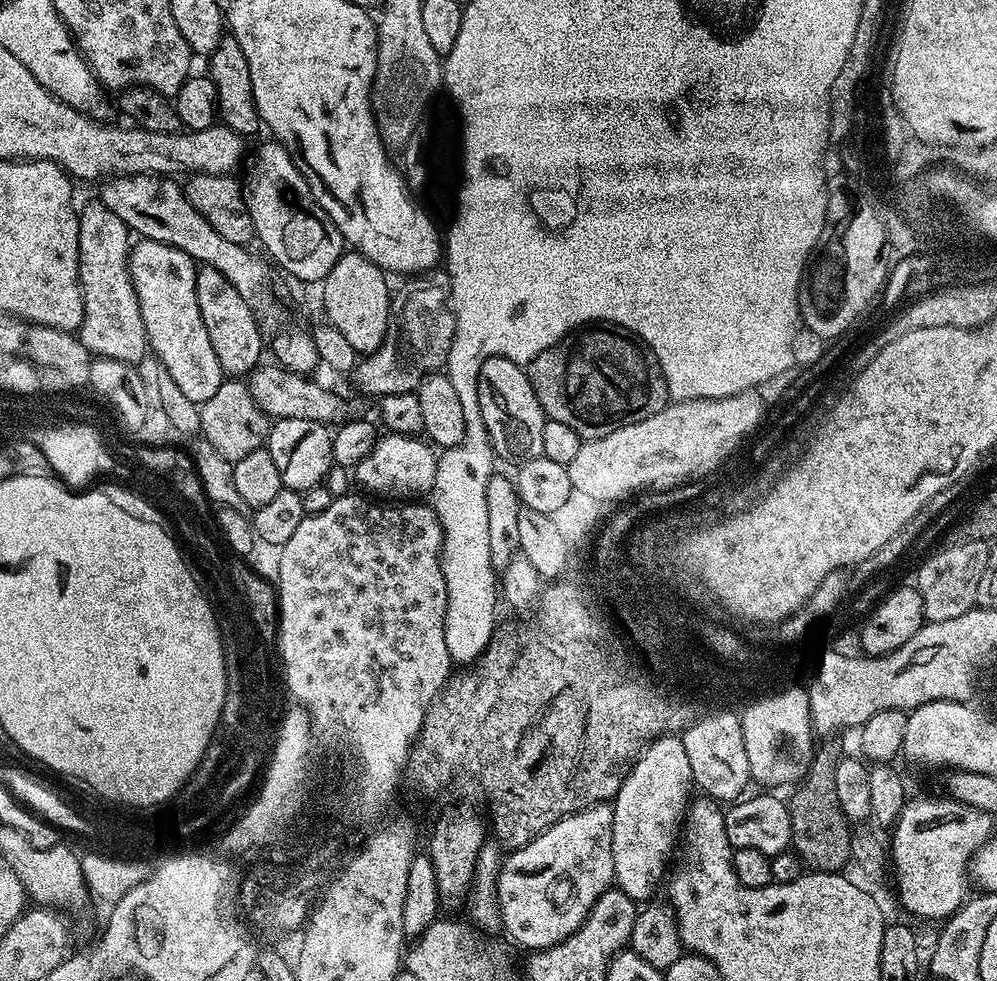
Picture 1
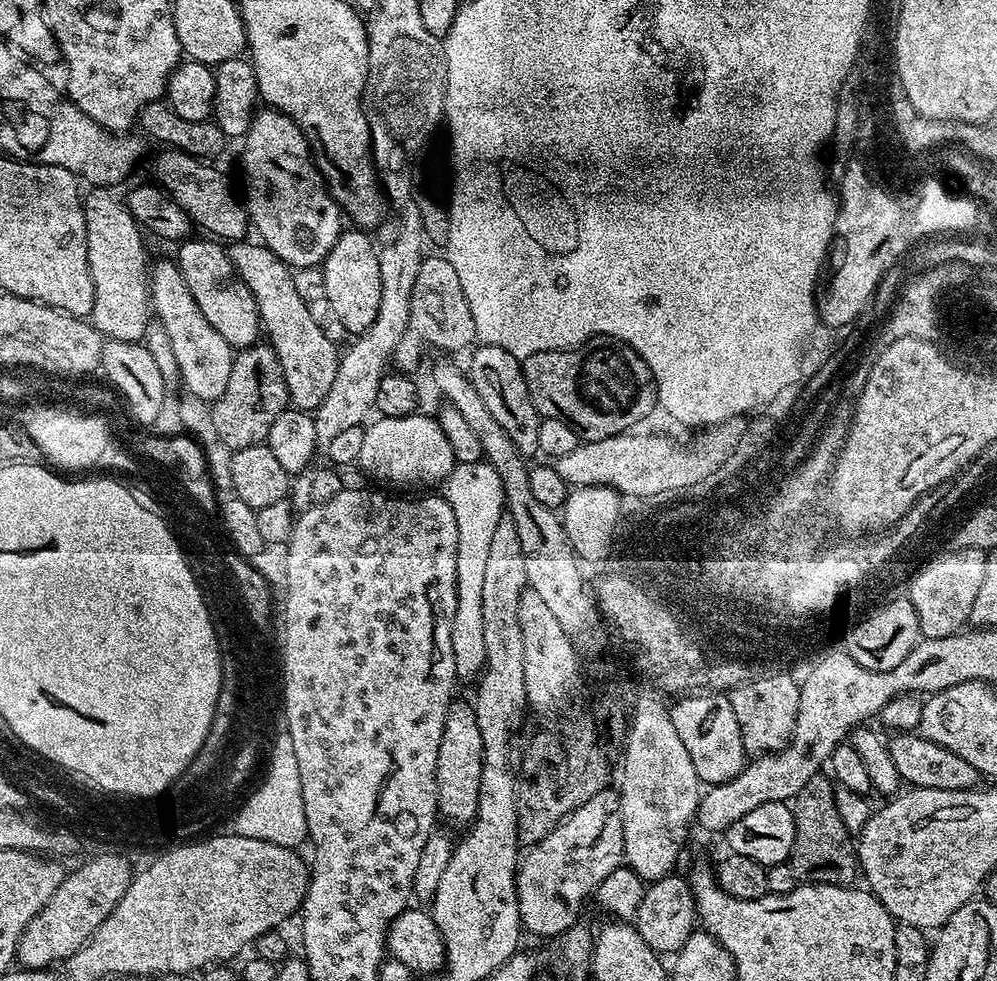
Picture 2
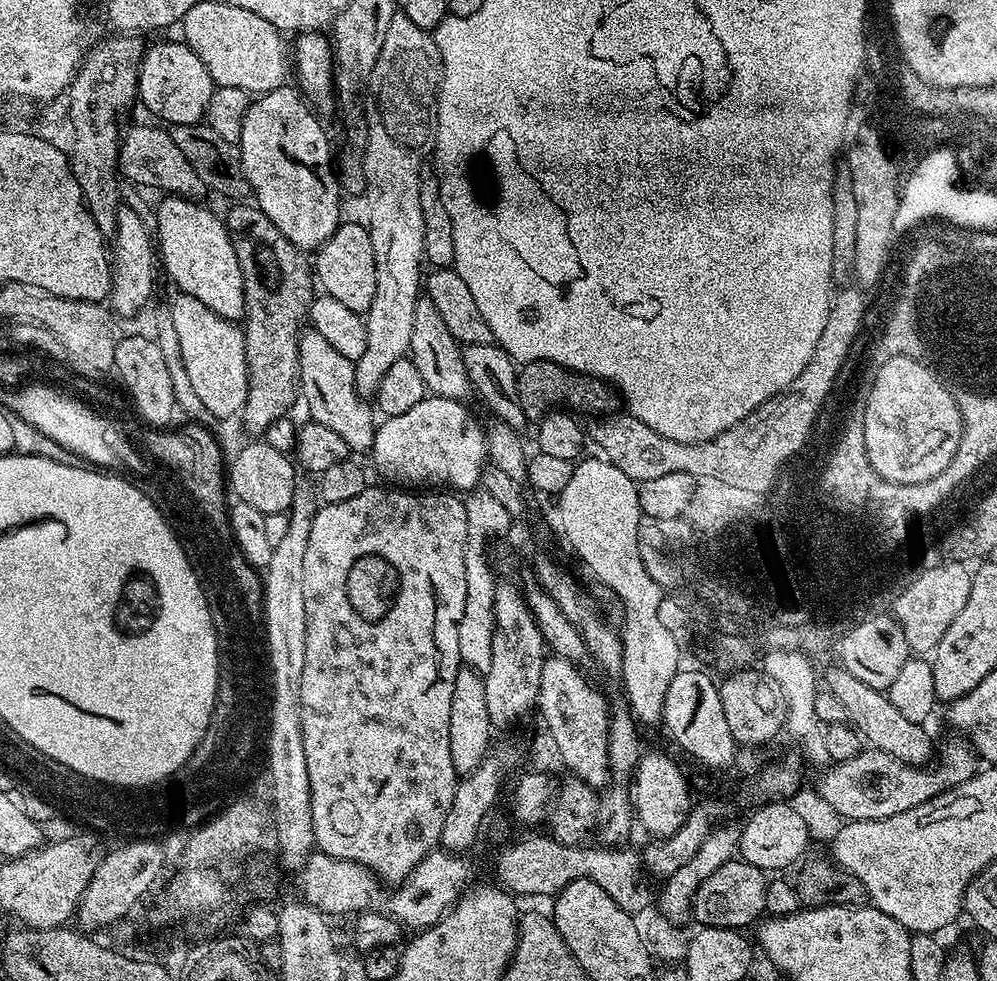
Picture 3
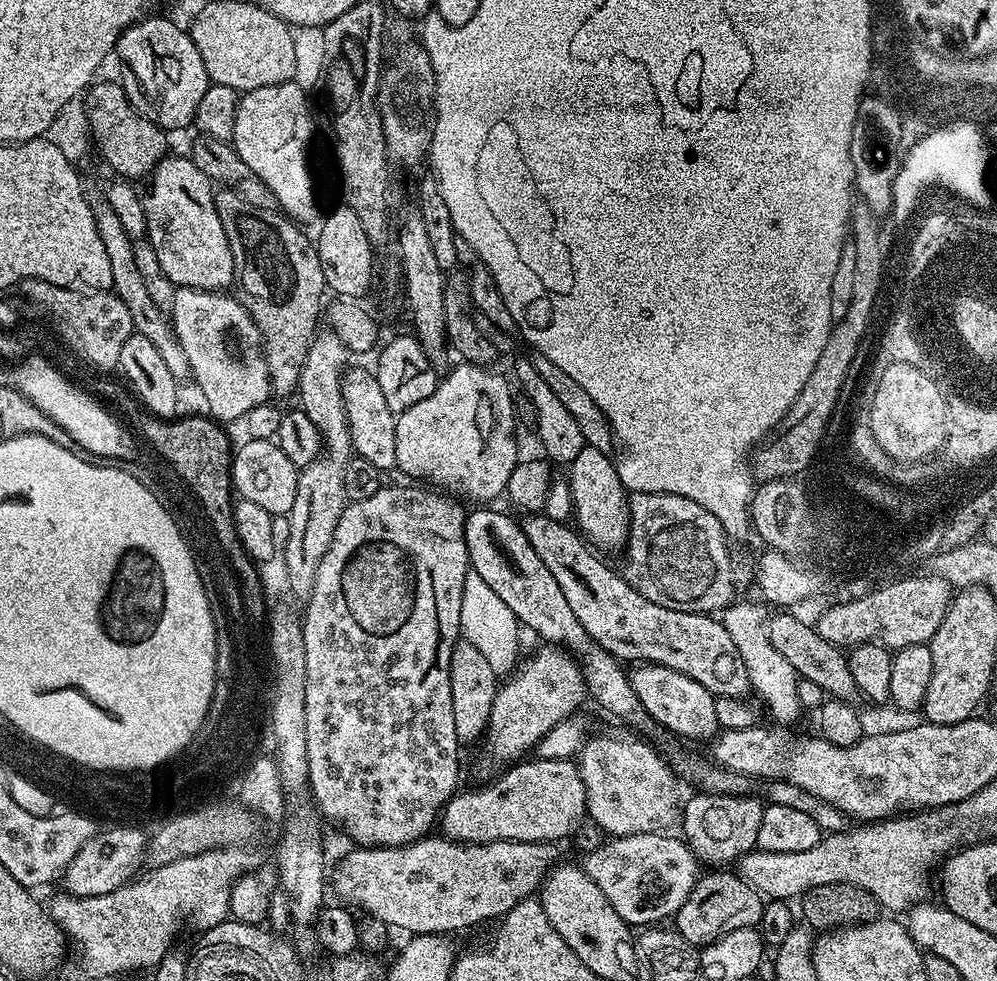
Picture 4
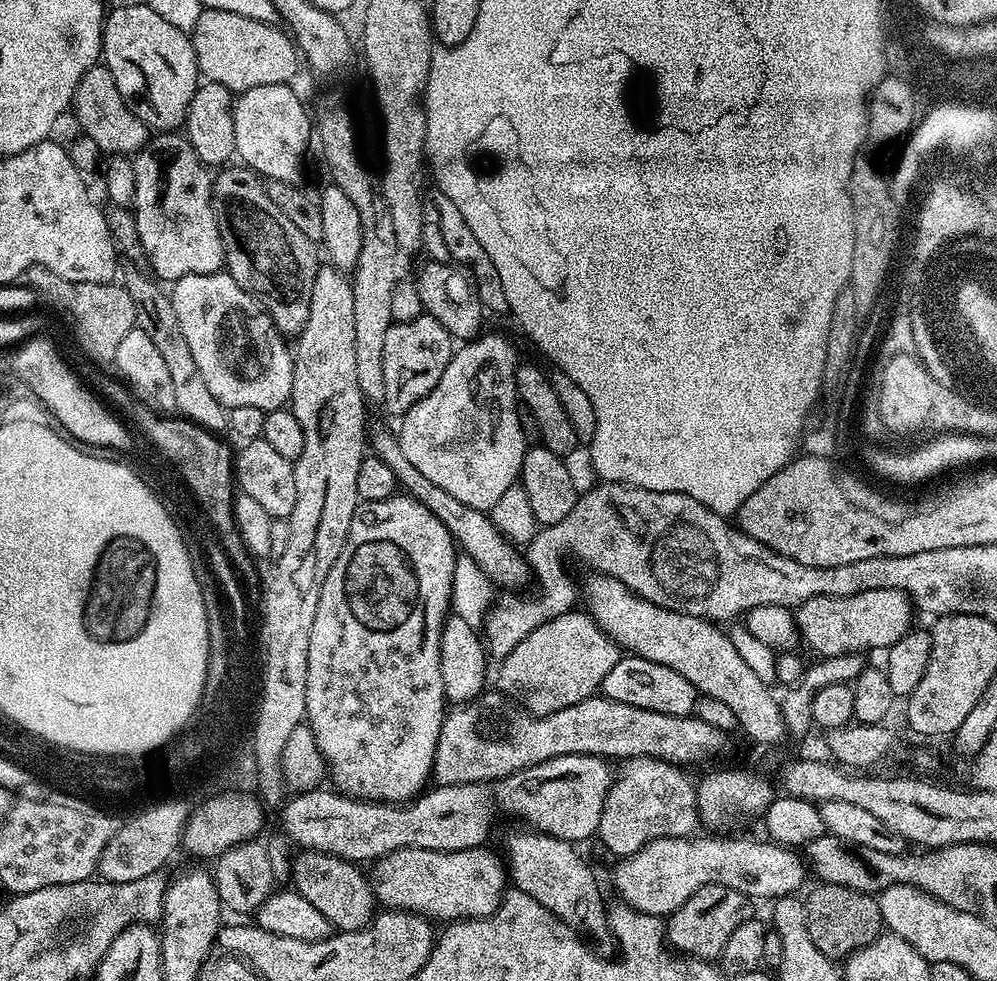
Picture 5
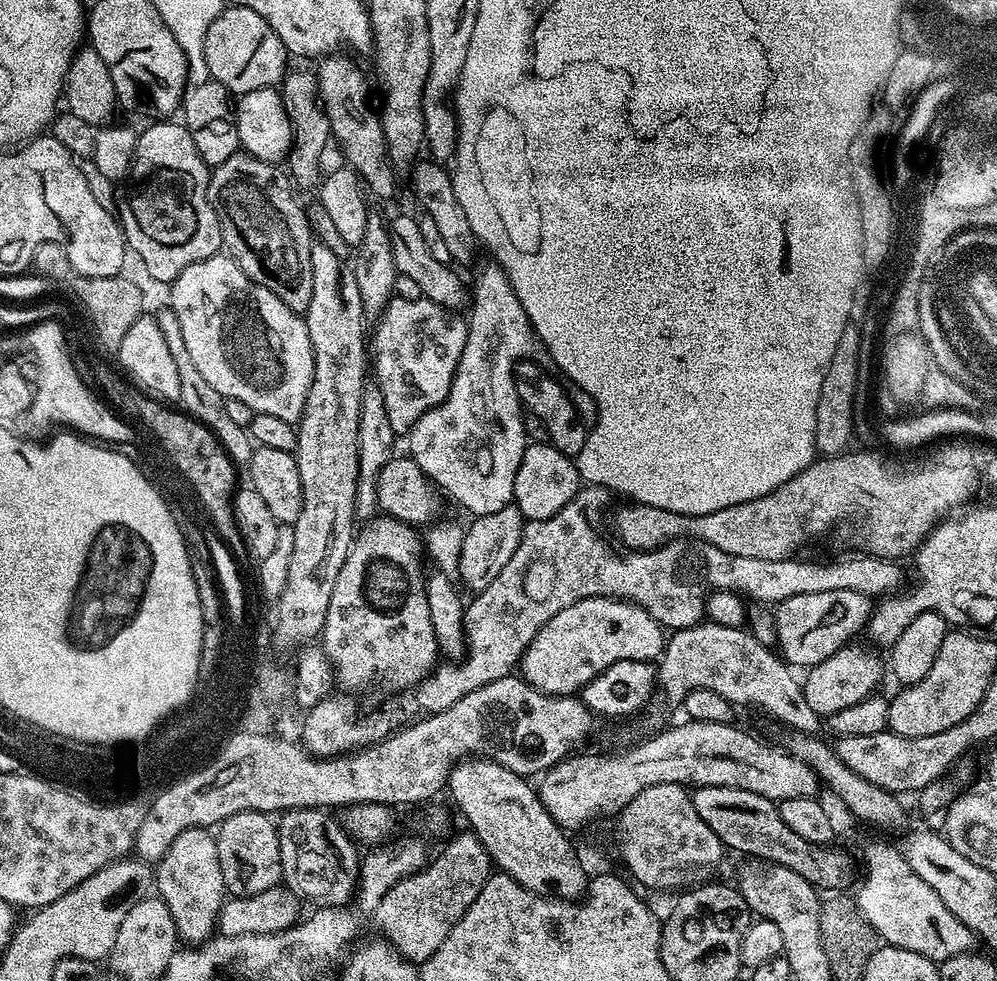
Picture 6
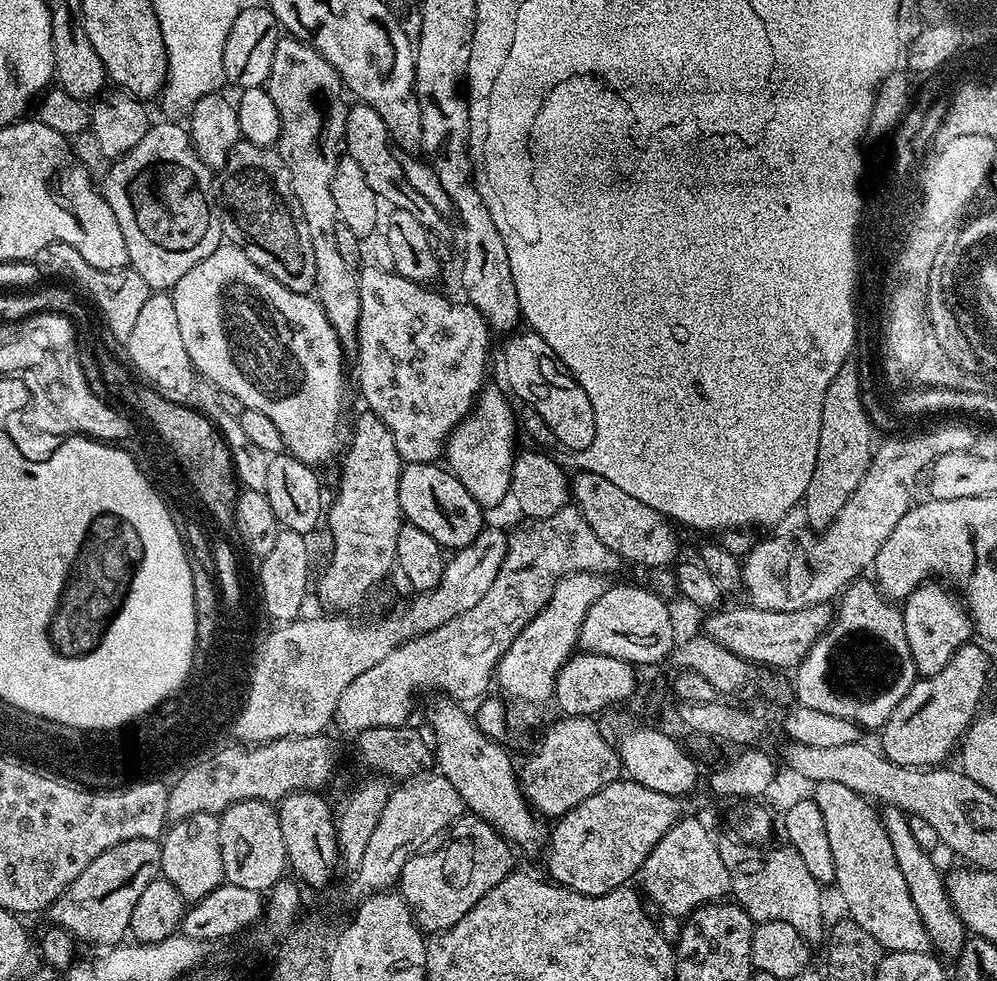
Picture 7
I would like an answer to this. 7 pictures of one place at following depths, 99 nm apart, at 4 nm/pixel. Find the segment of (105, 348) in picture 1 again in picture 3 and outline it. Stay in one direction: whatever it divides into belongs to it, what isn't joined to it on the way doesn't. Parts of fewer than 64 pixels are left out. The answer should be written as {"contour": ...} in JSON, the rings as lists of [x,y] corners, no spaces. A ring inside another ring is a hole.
{"contour":[[[122,206],[118,210],[116,234],[110,240],[110,263],[112,265],[111,307],[117,317],[135,317],[137,312],[143,312],[149,307],[148,299],[152,296],[156,268],[158,272],[158,252],[154,247],[154,236],[149,225],[147,228],[143,218],[128,206]]]}

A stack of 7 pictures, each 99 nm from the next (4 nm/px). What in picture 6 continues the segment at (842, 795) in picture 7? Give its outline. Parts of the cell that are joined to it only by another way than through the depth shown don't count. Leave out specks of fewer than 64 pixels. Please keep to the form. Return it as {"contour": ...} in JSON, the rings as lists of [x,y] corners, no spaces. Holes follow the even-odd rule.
{"contour":[[[880,840],[866,845],[864,864],[862,860],[862,879],[855,885],[855,888],[854,899],[858,910],[866,918],[866,922],[870,922],[877,937],[885,945],[910,950],[914,954],[922,954],[933,962],[954,958],[958,954],[973,951],[977,947],[978,937],[965,924],[958,922],[958,918],[954,918],[950,910],[946,910],[942,898],[938,898],[938,894],[934,894],[934,890],[930,890],[930,886],[926,886],[926,882],[922,882],[922,878],[918,878],[914,870],[910,870],[903,853],[897,847],[896,849],[891,848],[890,845],[883,844]]]}

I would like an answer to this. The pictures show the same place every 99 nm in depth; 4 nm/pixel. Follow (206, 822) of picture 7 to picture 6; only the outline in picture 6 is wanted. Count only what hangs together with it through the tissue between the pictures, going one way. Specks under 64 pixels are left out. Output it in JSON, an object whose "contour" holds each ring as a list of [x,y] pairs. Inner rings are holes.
{"contour":[[[187,828],[171,843],[154,872],[157,895],[166,904],[179,939],[188,946],[199,946],[217,931],[220,907],[227,888],[222,878],[215,835],[204,828]]]}

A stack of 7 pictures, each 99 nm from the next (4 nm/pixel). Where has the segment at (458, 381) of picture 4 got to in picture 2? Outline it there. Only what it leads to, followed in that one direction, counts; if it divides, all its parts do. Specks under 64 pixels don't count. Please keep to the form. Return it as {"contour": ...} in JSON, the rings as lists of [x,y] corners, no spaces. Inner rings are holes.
{"contour":[[[413,414],[402,418],[380,416],[373,419],[364,428],[362,454],[358,461],[359,467],[364,467],[374,479],[381,480],[384,484],[397,484],[400,488],[424,488],[420,490],[428,490],[431,489],[428,488],[431,484],[443,485],[457,463],[457,458],[452,453],[452,443],[448,440],[447,434],[440,428],[439,419],[432,417],[431,420],[428,416],[420,415]]]}

